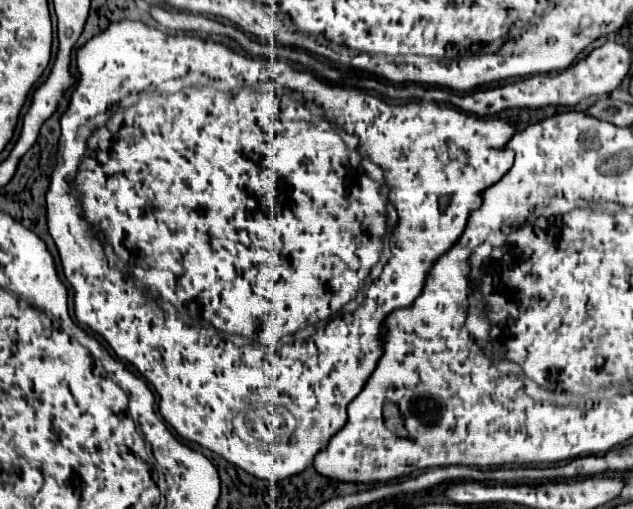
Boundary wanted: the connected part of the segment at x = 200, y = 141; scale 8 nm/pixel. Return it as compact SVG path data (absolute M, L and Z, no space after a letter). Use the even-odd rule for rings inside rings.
M125 19L125 21L119 21L119 23L111 23L111 25L109 25L109 27L107 27L107 29L105 29L105 31L103 31L103 33L101 33L101 35L97 35L97 37L93 37L93 39L91 39L91 41L87 41L87 43L85 43L85 45L83 45L83 47L81 47L81 49L79 49L79 51L77 51L77 71L79 71L79 81L77 81L77 85L75 85L75 91L73 91L73 95L71 95L71 103L69 103L69 109L67 109L67 111L65 111L65 115L63 115L63 117L61 117L61 131L63 131L63 135L61 135L61 143L59 143L59 145L58 145L58 155L57 155L57 167L55 167L55 171L53 171L53 175L51 175L51 185L49 185L49 191L47 191L47 225L49 225L49 233L51 233L51 237L53 237L53 241L55 241L55 245L57 245L57 249L59 249L59 255L61 255L61 263L63 263L63 273L65 273L65 277L67 277L67 281L69 281L69 285L71 285L71 287L73 287L73 291L75 291L75 317L77 317L77 321L79 321L79 323L83 323L83 325L87 325L87 327L89 327L89 329L91 329L91 331L95 331L95 333L99 333L99 335L101 335L101 337L103 337L103 339L105 339L105 341L107 341L107 343L109 343L109 345L111 345L111 349L113 349L113 351L115 351L115 355L117 355L117 357L119 357L119 359L121 359L121 361L125 361L125 363L131 363L131 365L133 365L133 367L135 367L135 369L137 369L137 371L139 371L139 373L141 373L141 375L143 375L143 377L145 377L145 379L147 379L147 381L149 381L149 383L151 383L151 385L153 385L153 387L155 387L155 391L157 391L157 393L159 393L159 397L161 397L161 401L159 401L159 413L161 413L161 415L163 415L163 419L165 419L165 421L167 421L167 423L169 423L169 425L171 425L171 427L173 427L173 429L175 429L175 431L177 431L177 433L179 433L179 435L181 435L181 437L183 437L183 439L187 439L187 441L193 441L193 443L199 443L199 445L203 445L203 447L207 447L207 449L211 449L211 451L213 451L213 453L217 453L217 455L221 455L221 457L223 457L223 459L227 459L227 461L229 461L229 463L233 463L233 465L237 465L237 467L241 467L241 469L245 469L245 471L247 471L247 473L251 473L251 475L255 475L255 477L259 477L259 479L269 479L269 481L281 481L281 479L285 479L285 477L291 477L291 475L295 475L295 473L301 473L301 471L303 471L303 469L305 469L305 467L309 467L309 465L311 465L311 461L313 461L313 457L315 457L315 453L317 453L317 451L319 451L319 449L323 449L323 447L325 447L325 445L327 445L327 441L329 441L329 437L331 437L331 435L333 435L333 433L337 433L337 431L339 431L339 429L341 429L341 427L343 427L343 425L345 425L345 421L347 421L347 405L349 405L349 403L351 403L351 401L353 401L353 399L355 399L355 397L357 397L357 395L359 395L359 391L361 391L361 389L363 389L363 385L365 385L365 381L367 381L367 379L369 379L369 375L371 375L371 373L373 373L373 369L375 369L375 363L377 363L377 359L379 359L379 357L381 357L381 341L379 341L379 335L381 335L381 331L383 331L383 329L381 329L381 325L383 325L383 321L385 321L385 317L387 317L387 315L389 315L389 313L391 313L391 311L395 311L395 309L401 309L401 307L409 307L409 305L413 305L413 301L415 301L415 299L417 299L417 297L419 297L419 293L421 293L421 289L423 289L423 285L425 285L425 277L427 277L427 271L429 271L429 267L431 267L431 265L433 265L433 261L435 261L435 259L437 259L437 257L441 257L441 255L443 255L443 253L445 253L445 251L447 251L447 249L449 249L449 247L451 247L451 245L453 245L453 243L455 243L455 241L457 241L457 239L459 239L459 237L461 237L461 233L463 233L463 229L465 229L465 223L467 223L467 215L469 215L469 211L473 211L473 209L477 209L477 207L479 207L479 205L481 205L481 197L479 197L479 191L481 191L481 189L487 189L487 187L489 187L489 185L493 185L493 183L497 183L497 181L499 181L499 179L501 179L501 177L503 177L503 175L505 175L505 173L507 173L507 171L509 171L509 167L511 167L511 165L513 165L513 151L507 151L507 149L503 149L503 147L505 147L505 143L507 143L507 141L509 141L509 137L513 137L513 133L515 133L515 131L517 131L517 129L515 129L515 127L513 127L513 125L511 125L511 123L505 123L505 121L501 121L501 119L477 119L477 117L473 117L473 115L469 115L469 113L465 113L465 111L457 111L457 109L451 109L451 107L447 107L447 105L445 105L445 107L443 107L443 105L437 105L437 103L427 103L427 101L423 101L423 100L420 100L420 101L412 101L412 102L411 102L411 101L410 101L410 102L407 102L407 103L405 103L405 104L402 104L402 105L393 105L393 104L392 104L392 105L391 105L391 104L389 104L389 103L385 103L385 101L383 101L383 99L379 99L379 96L377 96L377 95L371 95L371 93L368 93L368 92L365 92L365 91L357 91L357 89L355 89L355 88L344 88L344 90L345 90L345 91L337 91L337 87L329 87L329 85L331 85L331 84L330 84L330 83L329 83L329 82L327 82L327 81L324 81L324 80L321 80L321 79L319 79L319 78L317 78L317 77L316 77L316 76L315 76L315 75L314 75L314 73L312 73L312 72L310 72L310 71L307 71L307 70L300 70L300 71L299 71L299 70L298 70L298 69L297 69L297 68L295 68L295 67L293 67L293 66L292 66L292 65L291 65L291 64L289 64L289 63L288 63L288 62L287 62L287 61L285 61L285 60L282 60L282 68L277 68L277 70L275 70L275 69L274 69L274 68L270 68L270 62L268 62L268 61L267 61L267 60L265 60L265 59L263 59L263 58L261 58L261 57L250 57L250 56L244 56L244 55L243 55L243 53L242 53L242 52L236 52L236 51L234 51L234 50L232 50L232 49L230 49L230 48L228 48L228 47L226 47L226 46L225 46L225 45L223 45L223 44L221 44L221 43L219 43L219 42L216 42L216 41L210 41L210 42L207 42L207 41L205 41L205 40L203 40L203 39L201 39L201 38L200 38L200 37L197 37L197 36L195 36L195 35L193 35L193 34L190 34L190 33L179 33L179 34L178 34L178 33L174 33L174 34L173 34L173 33L172 33L172 34L170 34L170 30L171 30L171 29L167 29L167 27L163 27L163 25L161 25L161 23L158 23L158 24L159 24L159 27L153 27L153 25L147 25L147 23L141 23L141 21L127 21L127 19ZM191 71L195 71L195 73L199 73L199 74L200 74L200 75L205 75L205 77L209 77L209 79L221 79L221 80L222 80L222 81L223 81L223 80L224 80L224 81L229 81L229 83L232 83L232 85L231 85L231 88L229 88L229 89L230 89L230 90L233 90L233 89L237 89L237 87L239 87L239 86L242 86L242 85L249 85L249 87L241 87L241 89L237 89L237 91L231 91L231 93L221 93L221 91L217 91L217 89L213 89L213 87L199 87L199 85L191 85L191 87L185 87L185 89L183 89L183 91L179 91L179 93L175 93L175 95L169 95L169 93L149 93L149 91L159 91L159 87L161 87L161 85L163 85L163 83L165 83L165 81L169 81L169 79L181 79L181 77L185 77L185 75L189 75L189 73L191 73ZM131 93L141 93L141 95L139 95L139 97L141 97L141 99L139 99L139 103L137 103L137 105L135 105L135 107L131 107L131 109L127 109L127 111L125 111L125 113L123 113L123 115L121 115L121 113L115 113L115 115L113 115L113 117L111 117L111 119L109 119L109 121L107 121L107 125L105 125L105 127L99 127L99 129L95 129L95 131L93 131L93 135L91 135L91 139L89 139L89 146L88 146L88 144L87 144L87 142L78 142L78 140L77 140L77 137L79 137L79 131L81 131L81 127L83 127L83 125L87 125L87 123L89 123L89 121L91 121L91 119L93 119L93 117L97 117L97 115L99 115L99 113L109 113L109 111L111 111L111 109L113 109L113 101L115 101L115 99L125 99L125 97L127 97L127 95L131 95ZM299 101L304 101L304 102L306 102L306 107L307 107L307 109L309 109L309 111L311 111L311 113L313 113L313 115L315 115L315 117L319 117L319 119L323 119L323 116L324 116L324 117L327 117L327 118L328 118L328 119L330 119L330 120L331 120L331 121L332 121L332 122L333 122L333 123L335 123L335 124L336 124L336 125L337 125L337 126L338 126L338 127L340 127L340 128L341 128L341 129L339 129L339 135L341 135L341 137L343 137L343 139L345 139L345 143L343 143L343 141L341 141L341 137L339 137L339 135L337 135L337 133L333 133L333 129L325 129L325 125L321 125L321 121L319 121L319 119L315 119L315 117L311 117L311 113L309 113L309 111L307 111L307 109L305 109L305 107L303 107L303 105L301 105L301 103L299 103ZM345 145L347 145L347 147L349 147L349 149L355 149L355 147L357 147L357 151L359 151L359 153L361 153L361 157L365 157L365 158L363 158L363 160L362 160L362 162L361 162L361 165L362 165L362 168L363 168L363 169L361 169L361 165L359 165L359 161L361 161L361 157L359 157L359 153L357 153L357 151L347 151L347 147L345 147ZM384 173L385 173L385 185L387 185L387 187L389 187L389 191L395 191L395 208L394 208L394 207L393 207L393 205L392 205L392 204L391 204L391 203L389 203L389 204L388 204L388 205L387 205L387 202L388 202L388 198L387 198L387 197L386 197L386 196L384 196L384 195L382 195L382 194L381 194L381 193L380 193L380 189L381 189L381 184L380 184L380 183L381 183L381 181L382 181L382 179L383 179L383 174L384 174ZM73 179L75 179L75 183L77 183L77 187L79 187L79 191L81 191L81 201L83 201L83 211L85 211L85 217L83 217L83 213L81 213L81 205L79 205L79 203L77 203L77 195L75 195L75 189L71 189L71 181L73 181ZM387 216L388 216L388 218L389 218L389 221L388 221L388 226L389 226L389 227L391 227L391 226L393 226L393 225L394 225L394 224L395 224L395 222L397 222L397 225L395 225L395 231L393 231L393 233L391 233L391 243L389 243L389 241L384 241L384 240L383 240L383 246L384 246L384 247L383 247L383 248L382 248L382 250L381 250L381 251L382 251L382 260L380 260L380 261L379 261L379 249L381 249L381 241L379 241L379 237L381 237L381 235L383 235L383 233L385 233L385 221L387 221ZM85 219L87 219L87 221L89 221L89 223L91 223L91 225L93 225L93 227L97 227L97 229L101 229L101 233L103 233L103 241L105 241L105 243L107 243L107 245L111 245L111 247L113 247L113 249L115 249L115 253L117 253L117 255L119 255L119 257L121 257L121 259L123 259L123 261L125 261L125 263L127 263L127 265L129 265L129 273L123 273L123 271L119 271L119 269L117 269L117 267L111 267L111 265L109 265L109 261L107 261L107 253L105 253L105 243L103 243L103 241L101 241L101 237L99 237L99 233L97 233L97 231L95 231L95 229L93 229L93 227L91 227L91 225L89 225L89 223L87 223L87 221L85 221ZM361 287L363 287L363 303L361 303L361 305L359 305L359 307L357 307L357 309L355 309L355 311L353 311L353 313L351 313L351 315L339 315L339 311L341 311L341 307L343 307L343 305L345 305L345 303L349 303L349 301L351 301L351 299L355 299L355 297L357 297L357 295L359 295L359 291L361 291ZM161 301L169 301L169 303L173 303L173 305L175 305L175 313L167 313L167 311L165 311L165 309L163 309L163 307L161 307ZM207 325L217 325L217 329L221 329L221 331L225 331L225 333L239 333L239 335L245 335L245 337L249 337L249 339L251 339L251 343L249 343L249 347L237 347L237 345L235 345L235 343L233 343L233 341L229 341L229 339L227 339L227 337L223 337L223 335L221 335L221 333L207 333ZM315 325L317 325L317 329L315 329L315 333L317 333L317 335L313 335L313 337L311 337L311 341L313 341L313 343L309 343L309 345L307 345L307 341L305 341L305 339L295 339L295 341L293 341L293 343L291 343L291 345L289 345L289 339L287 339L287 341L285 341L285 337L291 337L291 335L293 335L293 333L295 333L295 331L299 331L299 329L303 329L303 327L315 327Z

